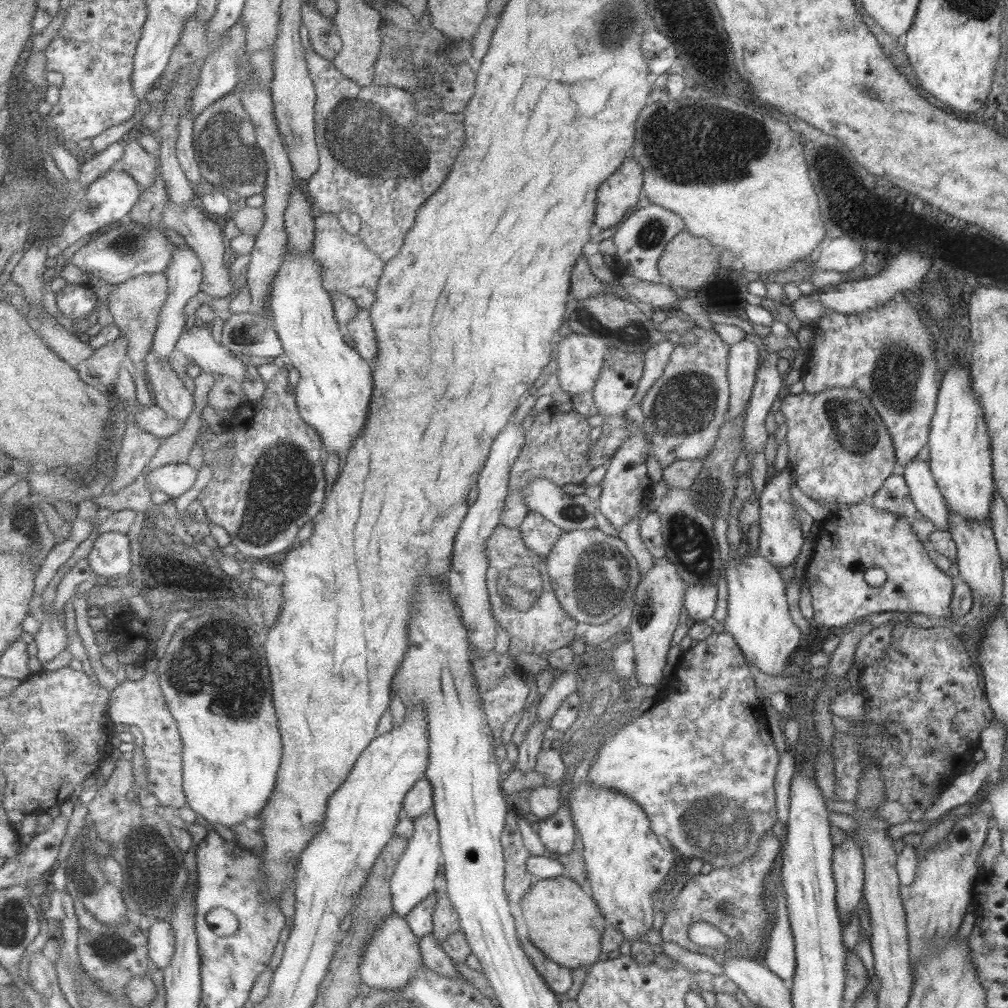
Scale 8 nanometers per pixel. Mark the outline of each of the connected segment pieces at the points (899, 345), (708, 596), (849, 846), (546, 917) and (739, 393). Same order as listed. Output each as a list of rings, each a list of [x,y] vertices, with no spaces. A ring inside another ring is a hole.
[[[896,294],[888,304],[856,314],[825,312],[812,324],[811,347],[801,368],[801,381],[806,393],[818,394],[830,388],[857,388],[867,395],[872,406],[884,421],[892,437],[898,471],[910,462],[929,441],[930,423],[935,413],[939,391],[936,376],[940,374],[934,359],[932,332],[920,318],[920,312],[910,304],[905,294]]]
[[[705,584],[689,585],[685,594],[685,608],[692,622],[712,622],[716,608],[717,587]]]
[[[853,835],[833,852],[833,875],[836,883],[835,901],[842,922],[849,922],[853,912],[861,906],[863,896],[864,857]]]
[[[570,876],[539,878],[522,902],[524,912],[520,910],[520,916],[529,927],[529,937],[534,944],[550,959],[572,970],[594,965],[600,958],[600,938],[606,926],[598,906],[582,892],[582,887]]]
[[[745,338],[731,345],[728,353],[727,377],[731,395],[727,420],[736,418],[747,408],[756,382],[760,350],[757,342]]]

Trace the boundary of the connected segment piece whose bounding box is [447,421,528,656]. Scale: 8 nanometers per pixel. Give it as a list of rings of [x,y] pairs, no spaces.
[[[512,421],[494,443],[494,450],[481,474],[479,499],[470,510],[465,525],[457,536],[457,551],[454,552],[454,567],[450,568],[447,578],[450,582],[452,594],[459,602],[466,628],[469,629],[473,646],[481,648],[483,656],[490,656],[498,644],[498,625],[495,617],[493,600],[489,591],[490,560],[489,543],[491,536],[502,525],[502,515],[506,509],[511,492],[511,474],[522,449],[527,441],[528,430],[521,424]]]

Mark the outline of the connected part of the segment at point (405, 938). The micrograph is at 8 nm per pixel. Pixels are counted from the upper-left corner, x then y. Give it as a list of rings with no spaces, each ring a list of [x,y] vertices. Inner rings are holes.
[[[397,912],[389,918],[367,948],[362,963],[362,978],[373,990],[401,991],[414,979],[414,973],[425,964],[422,938],[413,931],[407,917]]]

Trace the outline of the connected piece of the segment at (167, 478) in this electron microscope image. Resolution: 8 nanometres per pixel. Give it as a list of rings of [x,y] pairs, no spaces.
[[[168,464],[155,470],[148,478],[150,490],[162,490],[171,498],[180,498],[198,482],[198,471],[190,464]]]

